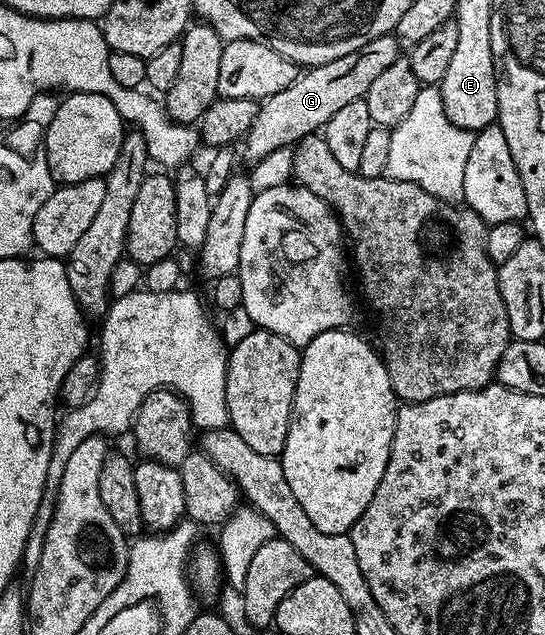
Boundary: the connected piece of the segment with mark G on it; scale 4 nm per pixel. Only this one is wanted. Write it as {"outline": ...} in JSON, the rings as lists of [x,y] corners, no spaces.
{"outline":[[[384,34],[347,56],[339,56],[339,60],[308,67],[304,72],[298,73],[296,80],[287,84],[283,92],[275,92],[275,96],[260,99],[255,124],[251,124],[243,139],[249,162],[257,163],[276,149],[296,147],[308,134],[318,133],[324,128],[327,120],[331,120],[331,116],[335,116],[339,108],[364,98],[372,82],[397,62],[397,46],[399,47],[399,42],[393,34]]]}

